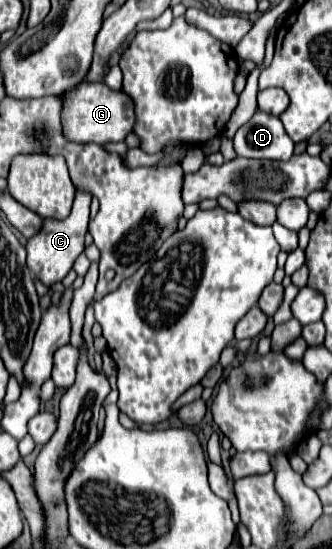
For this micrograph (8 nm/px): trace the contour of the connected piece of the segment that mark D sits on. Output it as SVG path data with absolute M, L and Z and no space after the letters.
M257 111L235 135L235 153L249 159L289 159L293 155L293 141L285 133L281 119Z

